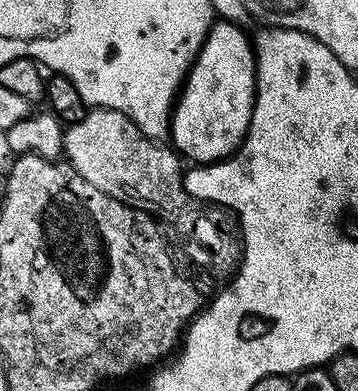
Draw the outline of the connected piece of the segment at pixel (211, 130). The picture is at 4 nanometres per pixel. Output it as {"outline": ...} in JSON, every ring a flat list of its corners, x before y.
{"outline":[[222,19,216,20,211,26,201,51,191,64,187,80,183,82,175,108,171,111,169,141,188,162,189,160,191,163,224,161,242,145,247,137,255,106,255,50,252,38,246,37,239,28,236,22]]}

